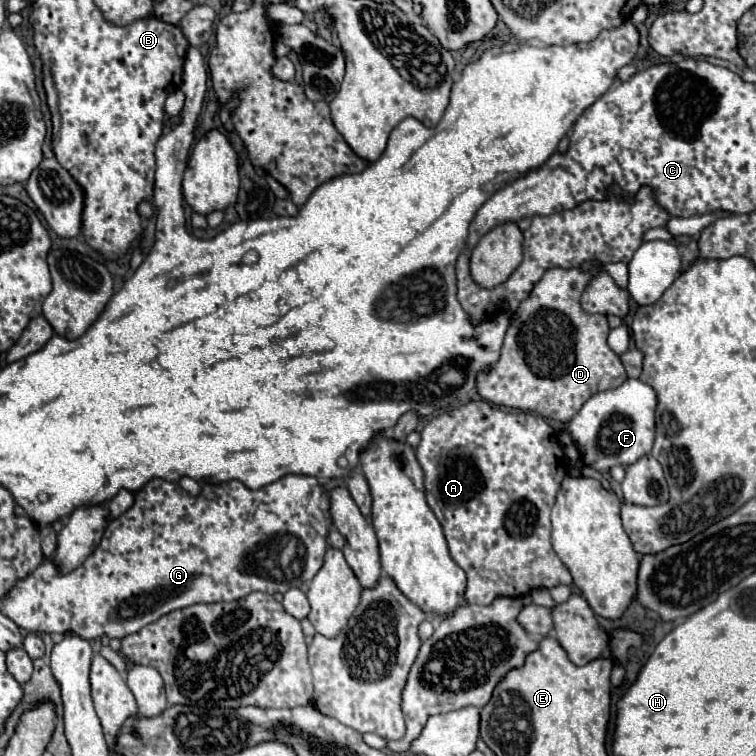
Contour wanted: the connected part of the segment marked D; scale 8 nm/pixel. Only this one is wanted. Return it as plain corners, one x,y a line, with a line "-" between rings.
555,267
543,275
539,285
535,285
535,289
531,291
531,297
527,297
527,301
523,301
517,313
513,315
511,327
505,333
499,361
487,367
487,371
477,373
477,393
485,401
493,405
531,411
541,417
565,423
581,409
581,405
591,395
619,387
627,379
621,359
607,345
607,335
609,335
607,317
589,315
581,309
581,303
579,303
581,293
585,291
585,287
595,275
597,275
597,267
589,271

